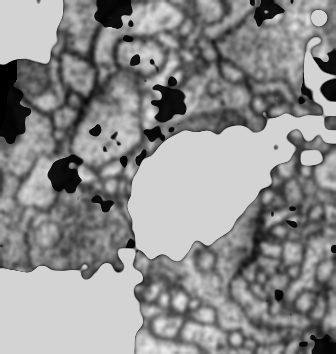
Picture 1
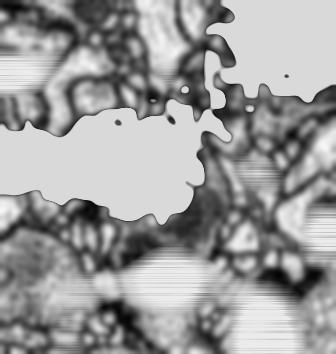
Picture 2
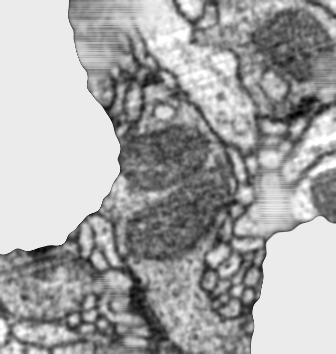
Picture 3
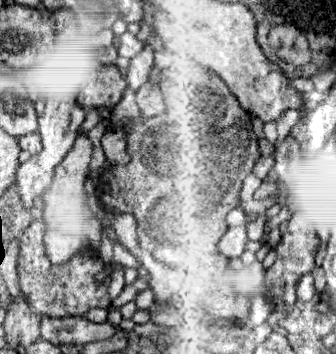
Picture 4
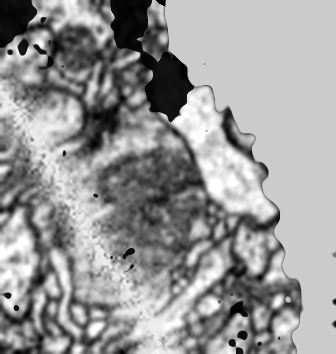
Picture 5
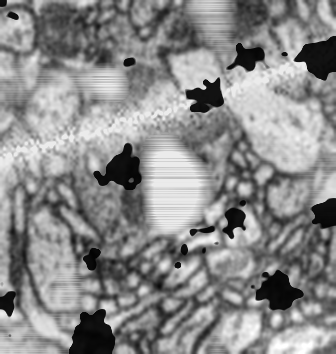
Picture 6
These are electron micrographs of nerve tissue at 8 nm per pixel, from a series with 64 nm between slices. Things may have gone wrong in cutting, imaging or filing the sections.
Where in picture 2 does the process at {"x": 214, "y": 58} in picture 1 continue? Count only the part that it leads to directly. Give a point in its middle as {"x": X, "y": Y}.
{"x": 159, "y": 87}

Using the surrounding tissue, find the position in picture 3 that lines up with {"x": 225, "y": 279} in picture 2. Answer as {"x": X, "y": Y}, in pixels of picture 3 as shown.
{"x": 234, "y": 261}

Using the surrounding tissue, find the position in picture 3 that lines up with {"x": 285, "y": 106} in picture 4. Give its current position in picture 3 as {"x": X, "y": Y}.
{"x": 266, "y": 147}

